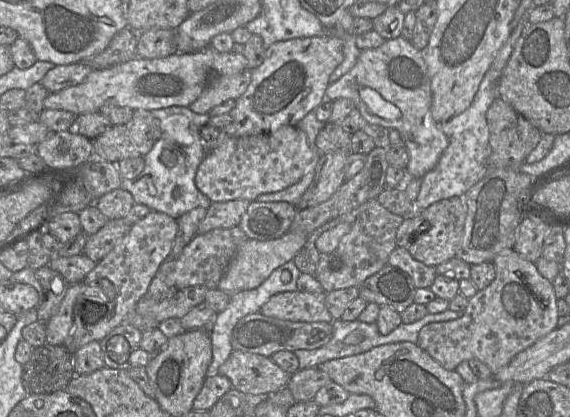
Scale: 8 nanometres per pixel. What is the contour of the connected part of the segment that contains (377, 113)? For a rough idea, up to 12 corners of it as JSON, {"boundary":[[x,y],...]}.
{"boundary":[[403,36],[360,50],[325,99],[401,133],[408,178],[449,145],[423,52]]}

